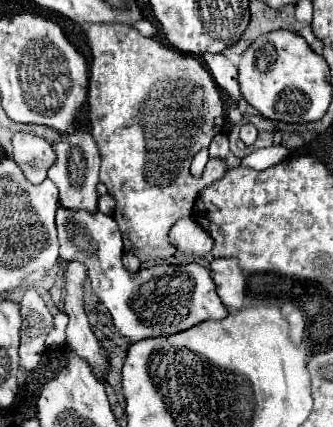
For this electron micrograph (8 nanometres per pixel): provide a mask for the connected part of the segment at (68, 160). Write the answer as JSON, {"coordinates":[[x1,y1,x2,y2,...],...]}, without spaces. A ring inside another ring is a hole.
{"coordinates":[[82,128,66,134,58,144,54,144,56,152,56,164,48,170,48,178,60,188,60,204,66,210,86,210,96,212,98,210,98,168,100,168,100,154,96,150,92,134]]}

